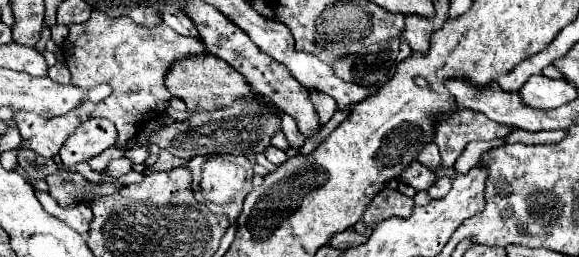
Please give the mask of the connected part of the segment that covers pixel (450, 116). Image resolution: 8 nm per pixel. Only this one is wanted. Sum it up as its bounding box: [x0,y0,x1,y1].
[435,107,509,167]

